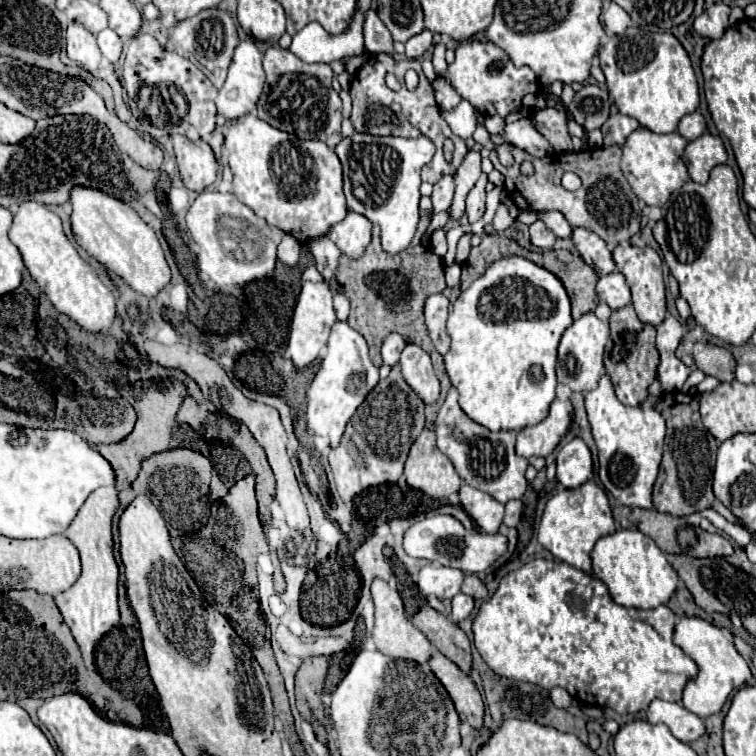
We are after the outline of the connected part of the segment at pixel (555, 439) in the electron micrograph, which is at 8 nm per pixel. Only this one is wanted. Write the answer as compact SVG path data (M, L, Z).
M554 399L548 417L536 425L528 425L518 431L516 453L520 457L546 457L560 443L568 431L572 419L572 403L568 399Z

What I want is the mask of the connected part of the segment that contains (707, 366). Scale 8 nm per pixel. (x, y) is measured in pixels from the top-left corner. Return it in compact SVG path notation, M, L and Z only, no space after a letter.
M698 341L694 343L692 355L694 355L696 367L702 369L706 375L714 375L720 381L734 381L736 359L726 347Z

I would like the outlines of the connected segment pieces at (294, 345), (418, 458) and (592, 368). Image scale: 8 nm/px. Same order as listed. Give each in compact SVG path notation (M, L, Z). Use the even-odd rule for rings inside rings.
M302 283L302 291L296 299L294 311L292 311L292 323L290 323L290 333L288 333L288 349L284 349L282 355L290 357L296 367L306 367L314 359L323 359L323 349L326 347L330 327L336 321L334 315L334 305L332 305L332 293L326 289L326 283Z
M424 429L410 447L404 477L410 487L442 501L456 495L462 485L450 459L436 447L436 435L432 429Z
M586 313L586 315L582 315L580 319L576 319L566 331L564 331L564 335L562 335L562 339L560 339L560 347L558 347L558 363L556 363L556 375L558 375L558 381L560 383L566 383L572 391L580 392L582 395L586 395L586 391L590 391L590 389L596 389L596 385L598 385L598 379L600 379L600 375L607 375L606 373L602 374L602 369L604 369L604 363L602 363L602 355L604 355L604 347L606 347L606 341L608 341L608 337L610 337L610 327L608 327L608 323L606 321L600 321L594 313Z

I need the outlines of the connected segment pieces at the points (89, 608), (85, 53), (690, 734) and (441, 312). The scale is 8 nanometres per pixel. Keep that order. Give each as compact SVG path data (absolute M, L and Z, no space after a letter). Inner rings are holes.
M100 487L90 493L90 497L80 507L74 521L68 525L64 535L76 545L82 559L82 573L78 581L58 595L54 595L56 607L60 609L66 625L70 627L84 663L88 669L94 669L94 647L96 643L118 625L118 565L112 553L112 517L118 509L118 491L116 487Z
M72 23L66 29L66 53L76 65L88 71L94 71L102 57L96 45L96 37L78 23Z
M654 699L646 711L648 723L664 723L676 739L682 743L696 741L704 735L704 723L700 717L684 709L680 703L668 703L662 699Z
M442 293L428 295L424 313L426 313L426 325L428 325L428 331L430 331L432 343L434 343L434 347L444 355L446 349L448 349L448 345L450 345L450 339L448 339L448 335L446 335L448 299L446 299Z

